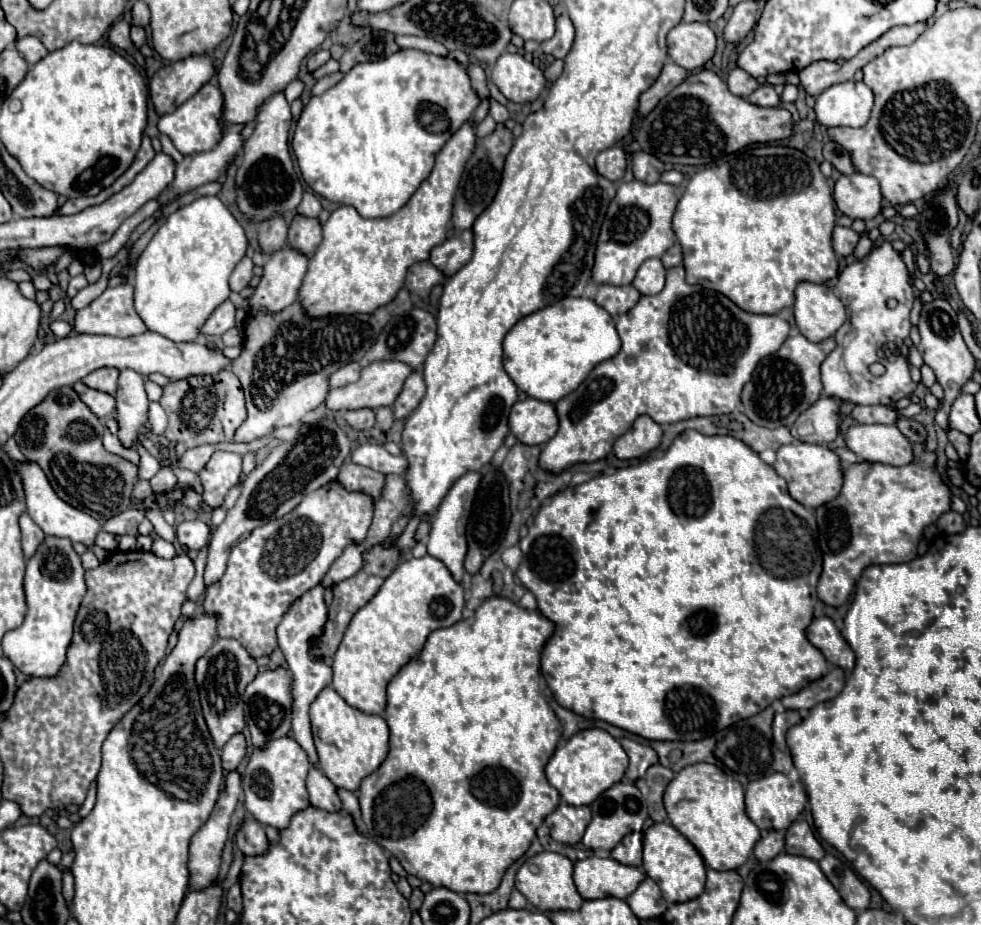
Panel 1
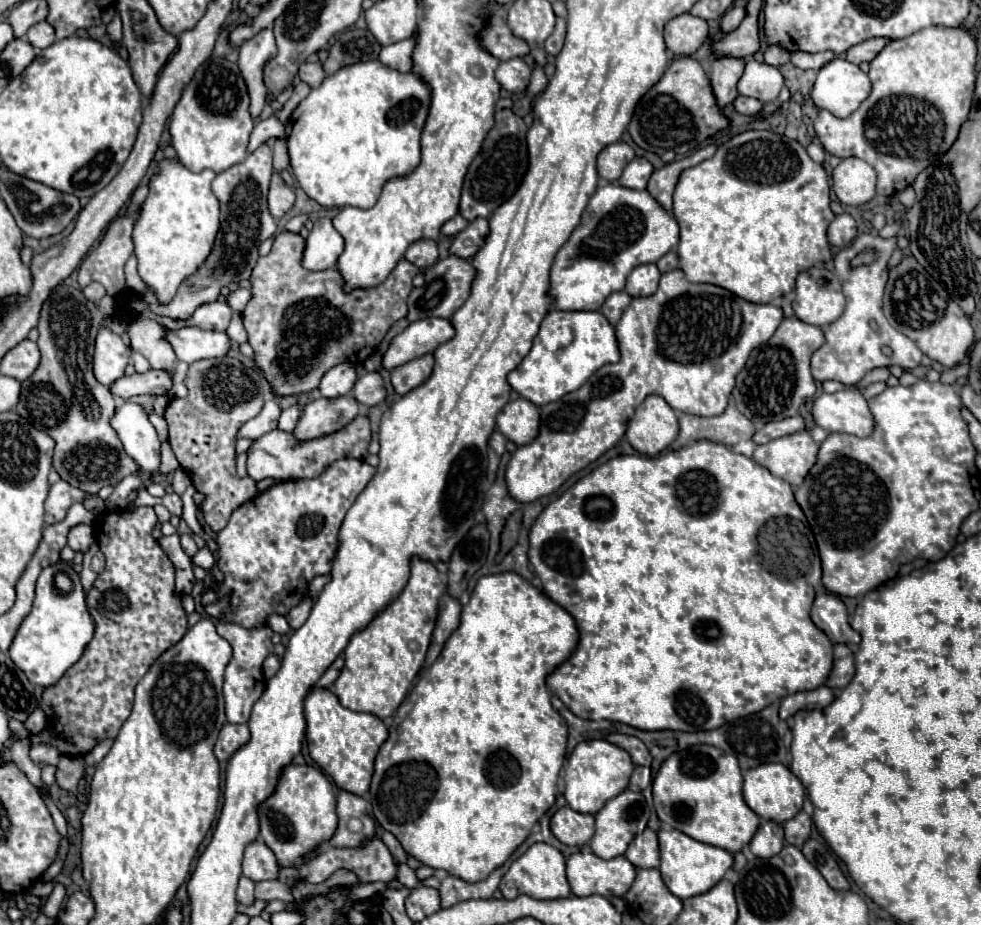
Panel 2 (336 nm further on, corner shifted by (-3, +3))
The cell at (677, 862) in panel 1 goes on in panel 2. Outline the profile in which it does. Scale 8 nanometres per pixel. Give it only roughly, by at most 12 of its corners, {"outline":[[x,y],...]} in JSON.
{"outline":[[659,833],[659,871],[679,899],[707,893],[729,851]]}

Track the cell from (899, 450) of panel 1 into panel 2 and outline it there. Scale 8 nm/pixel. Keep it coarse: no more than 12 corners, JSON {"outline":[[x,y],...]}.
{"outline":[[857,387],[813,399],[827,433],[869,437],[873,415]]}

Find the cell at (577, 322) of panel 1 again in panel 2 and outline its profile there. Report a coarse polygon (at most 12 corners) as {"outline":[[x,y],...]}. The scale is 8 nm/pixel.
{"outline":[[551,309],[507,381],[541,407],[617,361],[601,313]]}

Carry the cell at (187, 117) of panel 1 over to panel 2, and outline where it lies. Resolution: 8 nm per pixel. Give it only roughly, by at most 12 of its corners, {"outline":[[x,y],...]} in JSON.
{"outline":[[207,59],[169,121],[191,171],[247,157],[249,93],[235,63]]}

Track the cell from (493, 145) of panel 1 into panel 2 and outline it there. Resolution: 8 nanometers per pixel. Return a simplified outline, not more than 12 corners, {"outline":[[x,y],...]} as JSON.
{"outline":[[511,109],[465,175],[459,213],[441,227],[455,237],[491,217],[529,167],[527,125]]}

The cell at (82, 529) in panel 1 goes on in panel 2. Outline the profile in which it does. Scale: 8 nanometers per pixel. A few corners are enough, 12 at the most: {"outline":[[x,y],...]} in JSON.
{"outline":[[77,525],[69,531],[69,547],[87,553],[95,543],[93,527]]}

